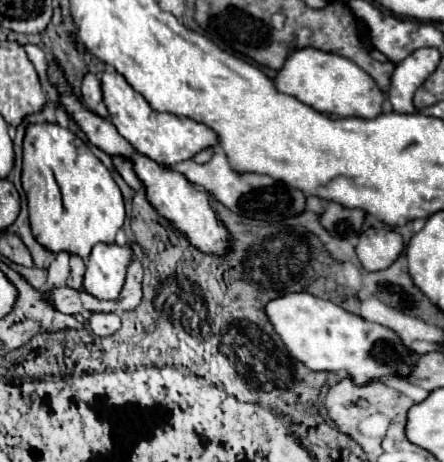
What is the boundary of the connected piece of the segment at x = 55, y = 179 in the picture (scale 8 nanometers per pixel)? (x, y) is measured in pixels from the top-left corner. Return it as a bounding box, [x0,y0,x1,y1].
[23,123,125,259]

